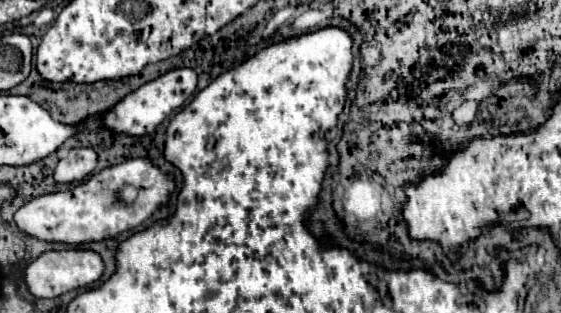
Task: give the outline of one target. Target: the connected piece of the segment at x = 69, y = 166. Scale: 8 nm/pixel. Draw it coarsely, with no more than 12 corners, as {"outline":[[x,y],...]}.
{"outline":[[92,148],[70,150],[56,166],[56,182],[84,180],[96,168]]}

